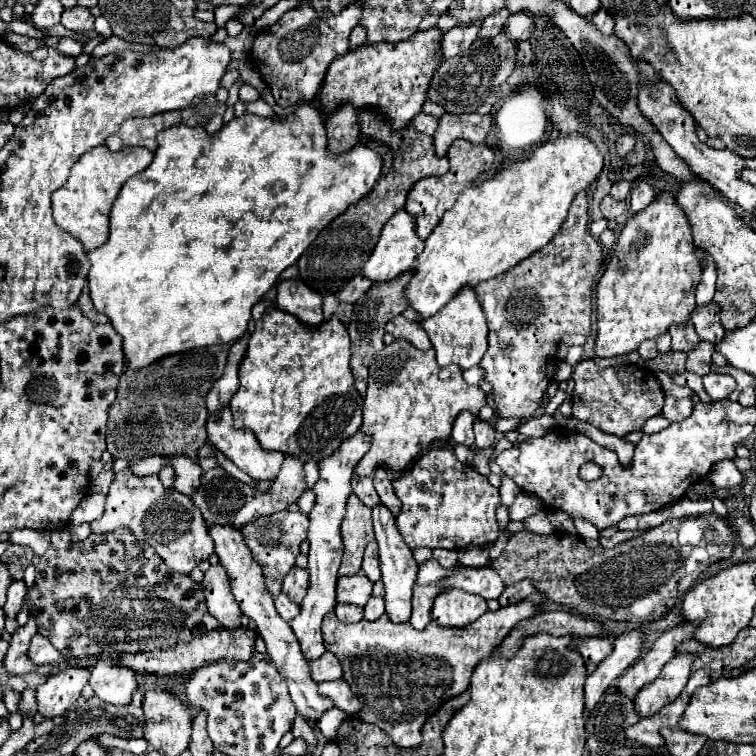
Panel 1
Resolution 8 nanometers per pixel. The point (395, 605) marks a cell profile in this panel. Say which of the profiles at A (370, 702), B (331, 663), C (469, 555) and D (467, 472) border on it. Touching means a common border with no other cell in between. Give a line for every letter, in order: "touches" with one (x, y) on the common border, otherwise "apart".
A: touches (394, 622)
B: apart
C: apart
D: touches (401, 535)

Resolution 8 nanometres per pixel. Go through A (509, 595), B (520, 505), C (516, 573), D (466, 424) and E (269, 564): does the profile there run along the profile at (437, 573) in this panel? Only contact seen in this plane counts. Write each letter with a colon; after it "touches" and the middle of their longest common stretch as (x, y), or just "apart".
A: apart
B: apart
C: apart
D: apart
E: apart

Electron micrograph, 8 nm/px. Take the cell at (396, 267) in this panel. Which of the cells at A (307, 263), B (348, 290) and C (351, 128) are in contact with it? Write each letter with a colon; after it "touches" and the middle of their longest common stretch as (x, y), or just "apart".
A: touches (378, 238)
B: touches (367, 278)
C: apart

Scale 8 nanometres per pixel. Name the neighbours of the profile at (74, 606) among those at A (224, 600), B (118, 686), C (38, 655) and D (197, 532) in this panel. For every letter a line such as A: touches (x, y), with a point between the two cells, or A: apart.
A: touches (206, 606)
B: touches (104, 653)
C: touches (51, 644)
D: touches (146, 543)

